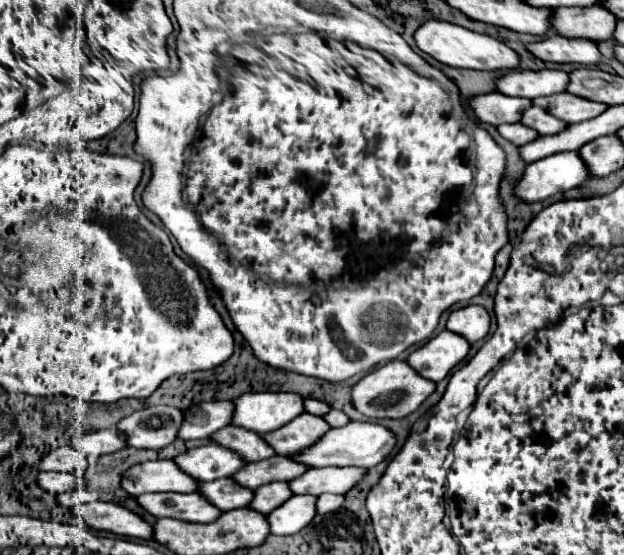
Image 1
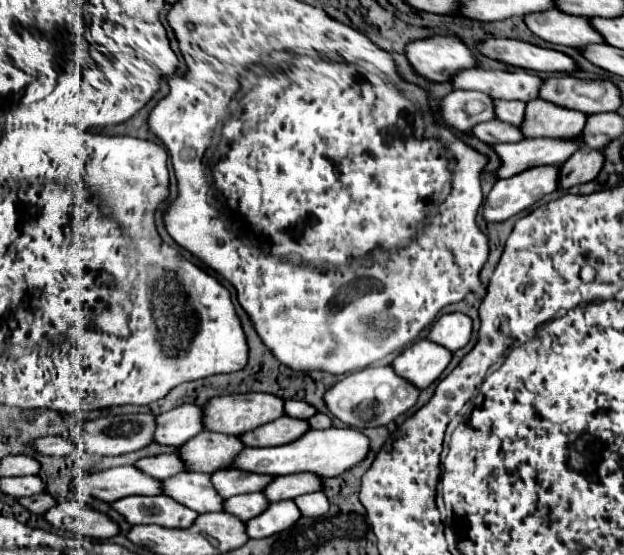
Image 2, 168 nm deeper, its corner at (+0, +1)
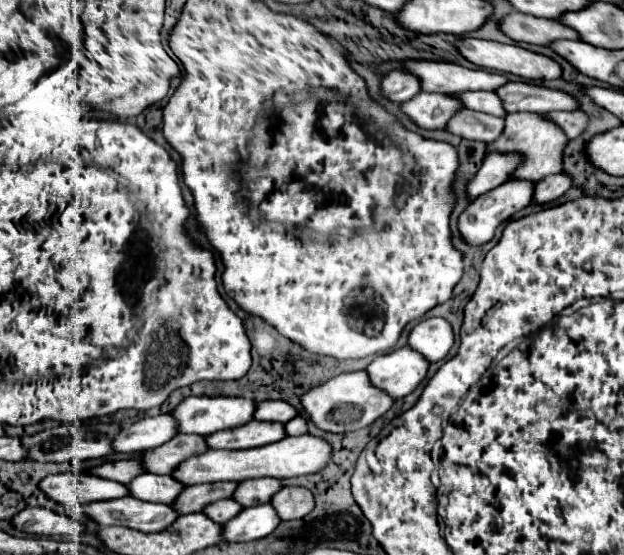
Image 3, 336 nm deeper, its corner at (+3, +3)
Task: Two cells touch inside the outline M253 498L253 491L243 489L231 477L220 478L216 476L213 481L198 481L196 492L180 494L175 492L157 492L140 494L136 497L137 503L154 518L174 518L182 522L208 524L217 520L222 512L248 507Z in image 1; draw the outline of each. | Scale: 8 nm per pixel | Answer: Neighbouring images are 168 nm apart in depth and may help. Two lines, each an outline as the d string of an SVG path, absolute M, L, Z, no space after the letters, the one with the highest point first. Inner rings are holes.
M216 476L213 481L198 481L196 493L221 510L221 513L248 507L253 498L253 491L243 489L243 486L236 484L231 477Z
M157 492L140 494L137 503L154 518L174 518L182 522L208 524L217 520L221 510L201 498L200 494Z

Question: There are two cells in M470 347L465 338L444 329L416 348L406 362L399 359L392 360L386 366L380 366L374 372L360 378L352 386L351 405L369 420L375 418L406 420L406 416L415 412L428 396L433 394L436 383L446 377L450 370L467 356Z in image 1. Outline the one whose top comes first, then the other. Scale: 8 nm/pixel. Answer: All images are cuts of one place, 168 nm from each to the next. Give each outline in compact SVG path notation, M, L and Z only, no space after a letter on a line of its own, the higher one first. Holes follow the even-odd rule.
M444 329L416 348L406 362L423 379L439 383L467 356L470 347L465 338Z
M392 360L386 366L376 368L374 372L360 378L350 392L351 405L369 420L375 418L393 418L406 420L406 416L415 412L418 407L435 391L436 383L422 378L414 369L402 362Z

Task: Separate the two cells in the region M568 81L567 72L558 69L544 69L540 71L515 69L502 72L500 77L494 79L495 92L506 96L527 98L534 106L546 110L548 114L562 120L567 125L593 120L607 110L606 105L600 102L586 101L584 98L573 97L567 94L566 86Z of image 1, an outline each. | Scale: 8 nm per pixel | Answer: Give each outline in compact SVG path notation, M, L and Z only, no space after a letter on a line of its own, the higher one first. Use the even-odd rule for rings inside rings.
M515 69L502 72L494 79L495 92L506 96L533 98L551 96L566 91L567 72L558 69L540 71Z
M567 92L533 98L531 102L567 125L593 120L607 110L607 106L600 102L586 101Z

